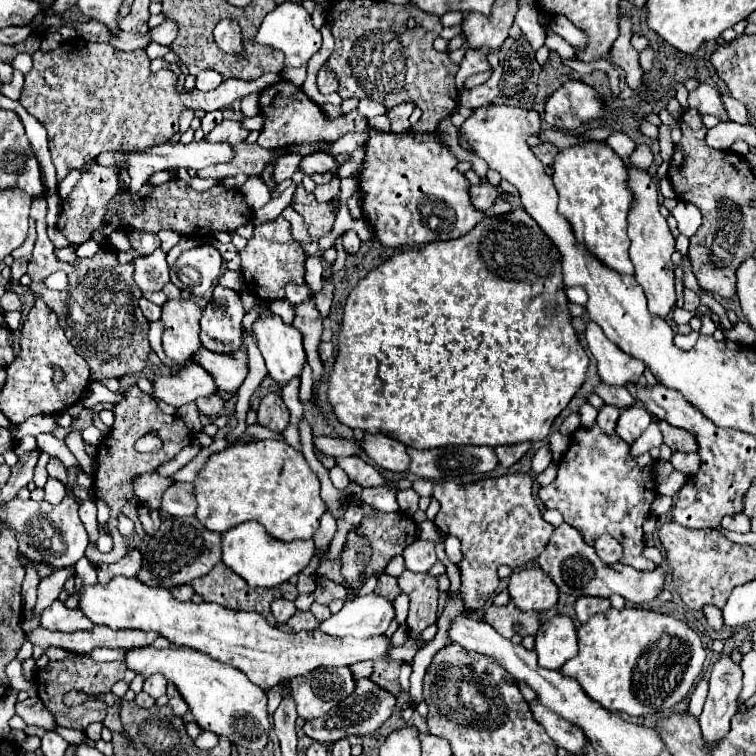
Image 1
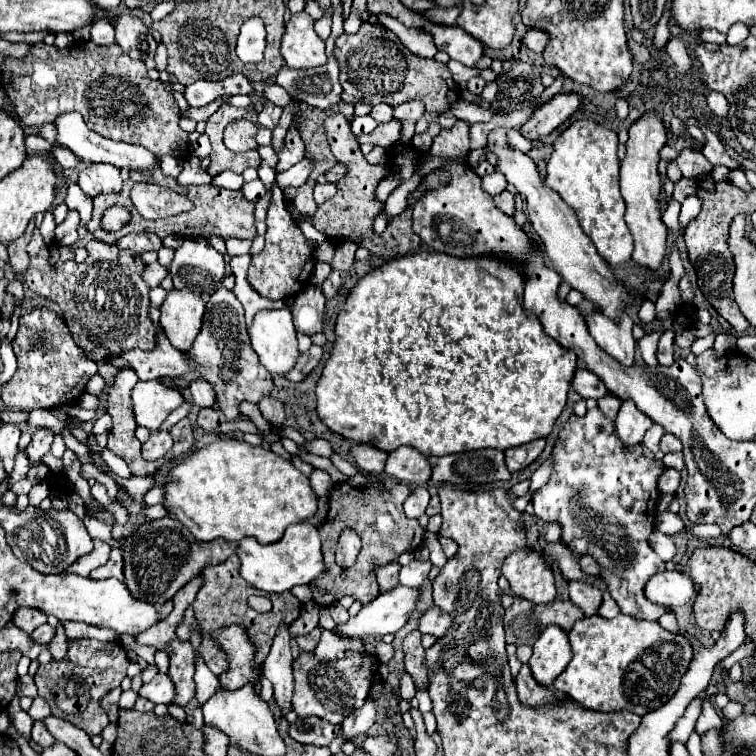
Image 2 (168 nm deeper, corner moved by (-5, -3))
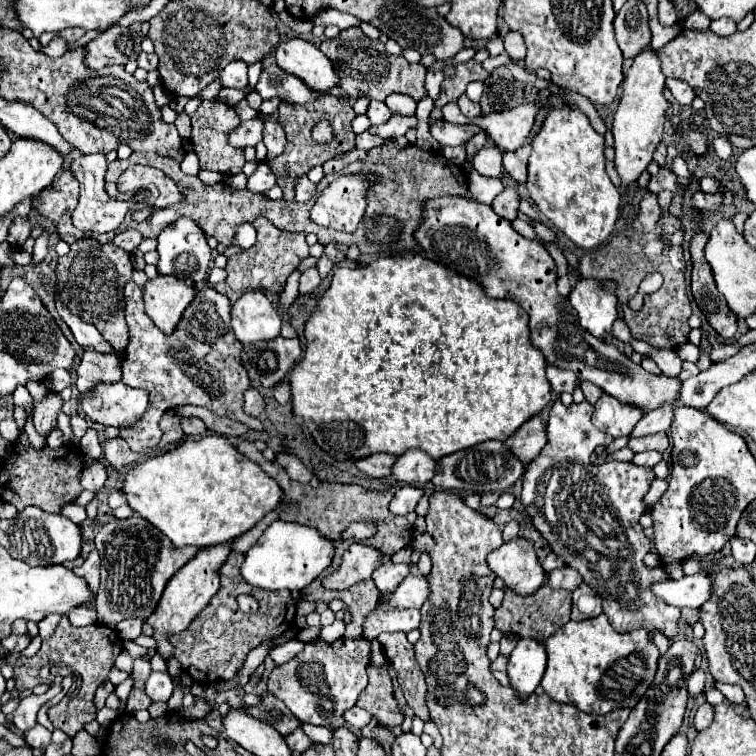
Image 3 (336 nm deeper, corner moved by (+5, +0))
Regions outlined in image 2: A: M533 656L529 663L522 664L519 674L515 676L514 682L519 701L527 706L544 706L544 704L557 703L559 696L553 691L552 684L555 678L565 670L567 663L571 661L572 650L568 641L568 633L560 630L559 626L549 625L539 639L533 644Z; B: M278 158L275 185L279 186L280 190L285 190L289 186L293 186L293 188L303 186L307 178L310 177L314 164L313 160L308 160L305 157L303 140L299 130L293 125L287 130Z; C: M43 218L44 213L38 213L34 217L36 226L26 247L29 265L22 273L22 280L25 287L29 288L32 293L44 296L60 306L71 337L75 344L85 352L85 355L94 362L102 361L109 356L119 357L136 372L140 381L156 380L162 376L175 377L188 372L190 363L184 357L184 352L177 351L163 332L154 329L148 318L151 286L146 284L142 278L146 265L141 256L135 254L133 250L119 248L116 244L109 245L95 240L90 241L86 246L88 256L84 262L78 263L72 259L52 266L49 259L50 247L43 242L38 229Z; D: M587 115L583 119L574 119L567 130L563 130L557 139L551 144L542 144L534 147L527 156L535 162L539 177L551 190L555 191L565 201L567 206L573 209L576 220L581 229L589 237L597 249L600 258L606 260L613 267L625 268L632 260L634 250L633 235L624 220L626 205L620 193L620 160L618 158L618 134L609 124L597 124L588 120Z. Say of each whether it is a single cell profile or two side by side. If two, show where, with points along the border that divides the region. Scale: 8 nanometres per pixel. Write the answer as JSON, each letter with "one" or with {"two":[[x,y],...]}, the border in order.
{"A":{"two":[[528,664],[531,676],[540,685],[551,689]]},"B":{"two":[[306,157],[287,169],[277,172]]},"C":{"two":[[157,331],[155,333],[155,344],[151,349],[126,349],[117,356]]},"D":{"two":[[552,145],[551,153],[546,159],[544,179]]}}

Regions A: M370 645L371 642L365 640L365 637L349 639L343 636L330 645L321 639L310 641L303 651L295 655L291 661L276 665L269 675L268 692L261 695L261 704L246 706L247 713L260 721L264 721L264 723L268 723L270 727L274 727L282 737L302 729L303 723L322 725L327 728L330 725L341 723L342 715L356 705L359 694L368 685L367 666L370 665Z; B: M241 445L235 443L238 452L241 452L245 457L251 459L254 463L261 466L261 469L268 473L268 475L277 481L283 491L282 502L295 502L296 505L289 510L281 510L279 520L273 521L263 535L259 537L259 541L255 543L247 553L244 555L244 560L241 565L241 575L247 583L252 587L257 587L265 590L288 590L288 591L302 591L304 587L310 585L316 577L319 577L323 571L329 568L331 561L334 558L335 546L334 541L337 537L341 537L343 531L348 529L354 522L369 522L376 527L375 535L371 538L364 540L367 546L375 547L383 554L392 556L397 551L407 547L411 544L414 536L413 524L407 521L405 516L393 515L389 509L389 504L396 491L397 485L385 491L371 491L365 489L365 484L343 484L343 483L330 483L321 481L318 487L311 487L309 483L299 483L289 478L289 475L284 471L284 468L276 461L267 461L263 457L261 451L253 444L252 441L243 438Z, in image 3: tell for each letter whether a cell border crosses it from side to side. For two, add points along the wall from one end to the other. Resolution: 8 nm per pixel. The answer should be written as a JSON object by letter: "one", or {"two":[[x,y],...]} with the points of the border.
{"A":{"two":[[268,692],[276,696],[303,722]]},"B":{"two":[[279,519],[312,526],[332,542]]}}

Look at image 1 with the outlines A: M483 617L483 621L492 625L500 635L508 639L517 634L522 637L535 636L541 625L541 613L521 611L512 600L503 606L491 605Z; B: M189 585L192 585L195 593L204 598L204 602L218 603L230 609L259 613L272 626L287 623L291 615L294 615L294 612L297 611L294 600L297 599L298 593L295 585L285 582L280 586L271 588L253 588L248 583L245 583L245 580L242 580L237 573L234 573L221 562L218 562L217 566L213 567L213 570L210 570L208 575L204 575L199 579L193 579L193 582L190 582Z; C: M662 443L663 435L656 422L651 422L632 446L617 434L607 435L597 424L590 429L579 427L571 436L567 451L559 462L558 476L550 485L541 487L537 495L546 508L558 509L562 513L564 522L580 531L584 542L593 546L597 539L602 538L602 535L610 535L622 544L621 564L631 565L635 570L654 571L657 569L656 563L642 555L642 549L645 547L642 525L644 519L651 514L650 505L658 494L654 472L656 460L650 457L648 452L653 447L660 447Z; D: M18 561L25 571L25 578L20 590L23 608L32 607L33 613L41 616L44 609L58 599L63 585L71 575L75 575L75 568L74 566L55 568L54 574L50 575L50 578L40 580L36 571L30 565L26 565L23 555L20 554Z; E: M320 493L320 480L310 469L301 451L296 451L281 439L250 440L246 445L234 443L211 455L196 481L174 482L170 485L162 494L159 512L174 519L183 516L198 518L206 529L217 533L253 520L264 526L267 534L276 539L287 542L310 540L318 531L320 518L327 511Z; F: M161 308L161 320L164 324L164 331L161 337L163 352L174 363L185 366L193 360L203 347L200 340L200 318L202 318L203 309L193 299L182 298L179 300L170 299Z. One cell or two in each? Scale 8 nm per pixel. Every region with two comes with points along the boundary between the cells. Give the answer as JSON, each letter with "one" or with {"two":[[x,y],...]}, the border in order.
{"A":"one","B":{"two":[[293,600],[288,597],[278,596],[270,604],[271,613],[277,623]]},"C":{"two":[[630,446],[629,454],[632,457],[647,454]]},"D":{"two":[[40,580],[36,588],[37,594],[35,603],[32,606],[33,609]]},"E":{"two":[[193,482],[193,491],[197,503],[194,517]]},"F":"one"}

